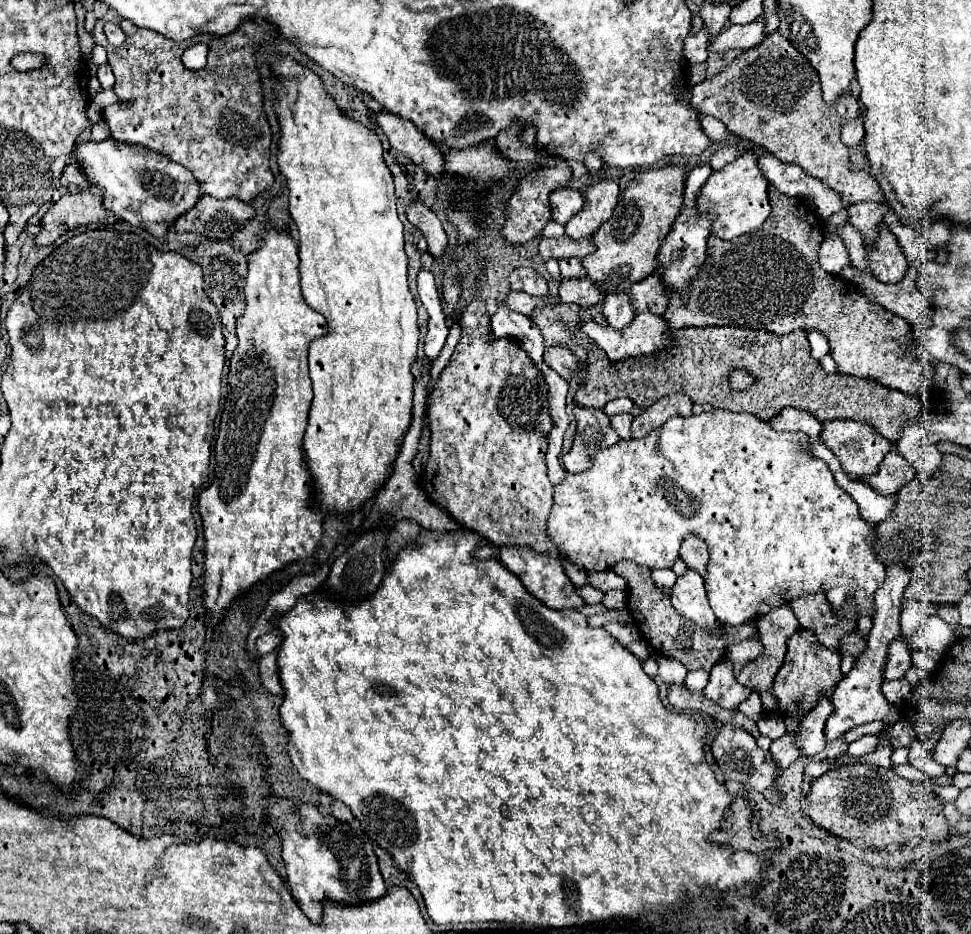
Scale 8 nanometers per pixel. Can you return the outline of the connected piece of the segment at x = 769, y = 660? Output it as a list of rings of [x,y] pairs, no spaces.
[[[786,604],[786,606],[778,606],[774,608],[772,612],[764,614],[764,616],[758,616],[758,632],[760,632],[760,642],[764,646],[764,652],[754,658],[752,662],[748,662],[736,676],[736,680],[742,684],[742,686],[748,686],[748,688],[760,688],[760,694],[762,694],[762,704],[766,710],[774,710],[778,706],[778,700],[774,698],[772,694],[772,684],[774,684],[774,678],[776,678],[776,672],[780,670],[782,662],[784,662],[784,654],[786,654],[786,640],[788,636],[792,636],[792,632],[796,632],[800,628],[792,608]]]

